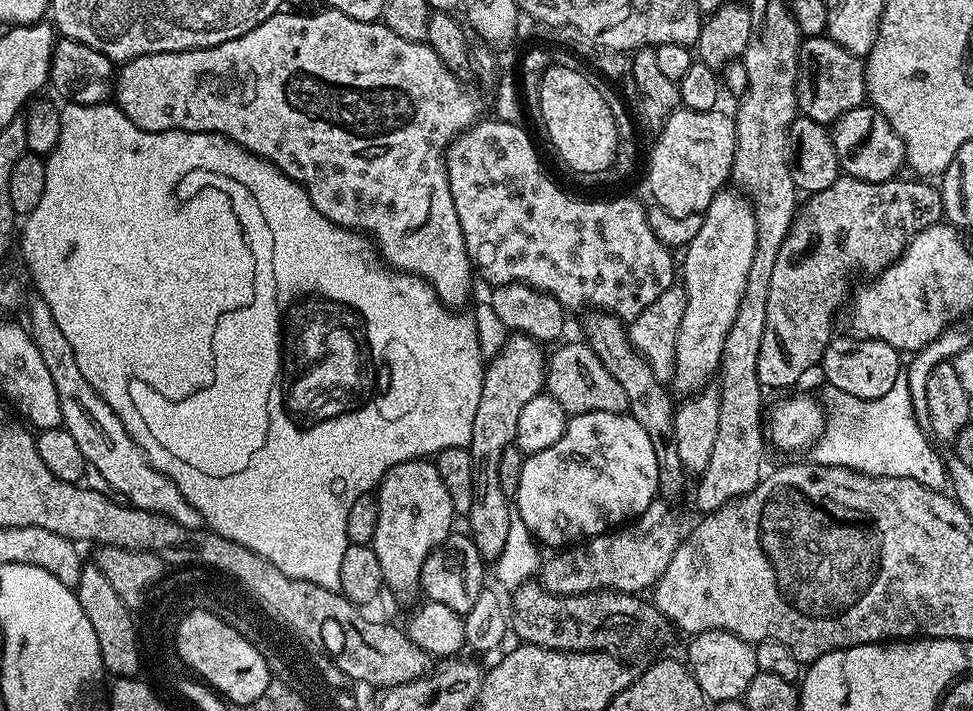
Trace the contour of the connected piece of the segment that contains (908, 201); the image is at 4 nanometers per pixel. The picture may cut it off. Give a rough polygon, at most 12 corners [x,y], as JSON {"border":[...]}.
{"border":[[841,175],[778,250],[758,382],[824,359],[851,272],[941,223],[935,183]]}

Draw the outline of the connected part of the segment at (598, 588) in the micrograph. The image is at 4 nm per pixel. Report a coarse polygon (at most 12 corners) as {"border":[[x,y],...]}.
{"border":[[673,505],[551,553],[559,596],[643,593],[682,542]]}

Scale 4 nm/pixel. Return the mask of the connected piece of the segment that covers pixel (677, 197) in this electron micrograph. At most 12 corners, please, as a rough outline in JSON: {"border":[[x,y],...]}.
{"border":[[683,106],[655,137],[655,207],[702,214],[729,183],[736,121]]}

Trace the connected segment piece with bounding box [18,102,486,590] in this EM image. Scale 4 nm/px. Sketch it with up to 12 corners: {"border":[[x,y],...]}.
{"border":[[60,108],[18,248],[274,558],[467,448],[471,315],[216,132]]}

